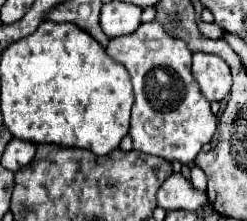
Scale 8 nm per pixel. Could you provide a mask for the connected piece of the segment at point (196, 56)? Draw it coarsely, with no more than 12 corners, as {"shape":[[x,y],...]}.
{"shape":[[193,53],[193,77],[209,101],[231,91],[229,65]]}

